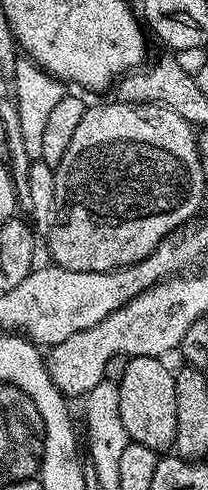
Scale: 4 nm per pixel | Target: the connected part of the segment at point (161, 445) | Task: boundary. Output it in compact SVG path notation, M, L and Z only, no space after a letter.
M131 358L127 372L123 372L123 380L117 383L119 417L123 420L123 428L127 428L130 442L138 442L158 452L168 451L175 436L174 371L168 370L163 363L161 358Z

